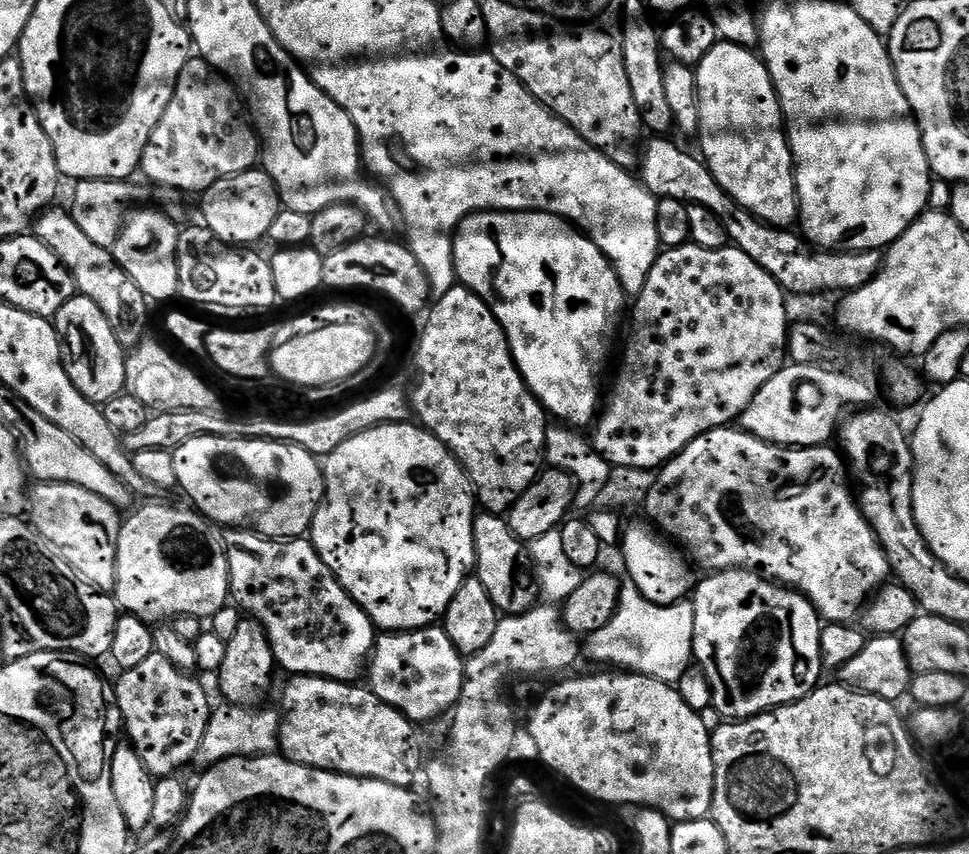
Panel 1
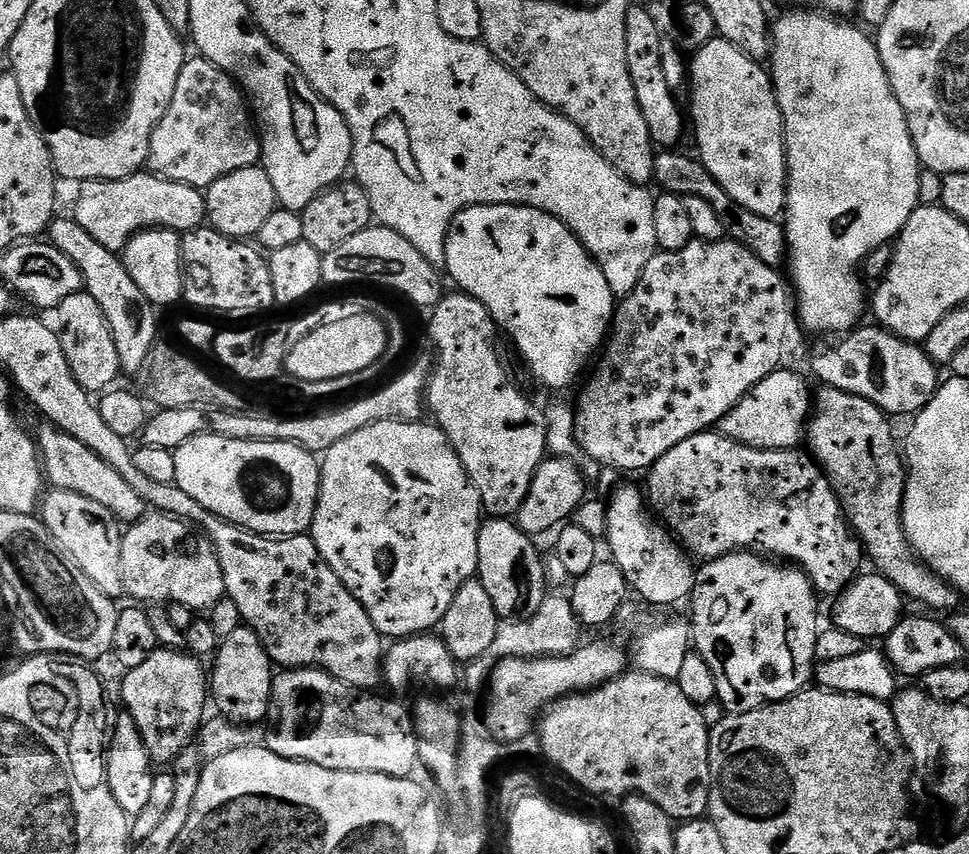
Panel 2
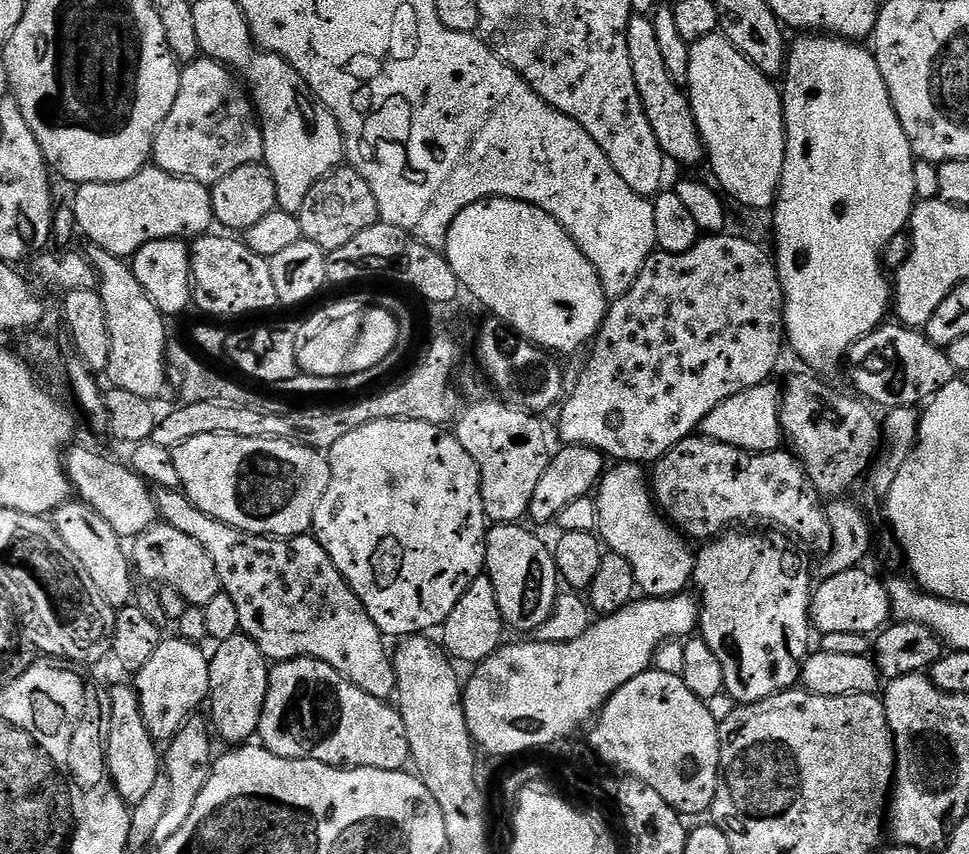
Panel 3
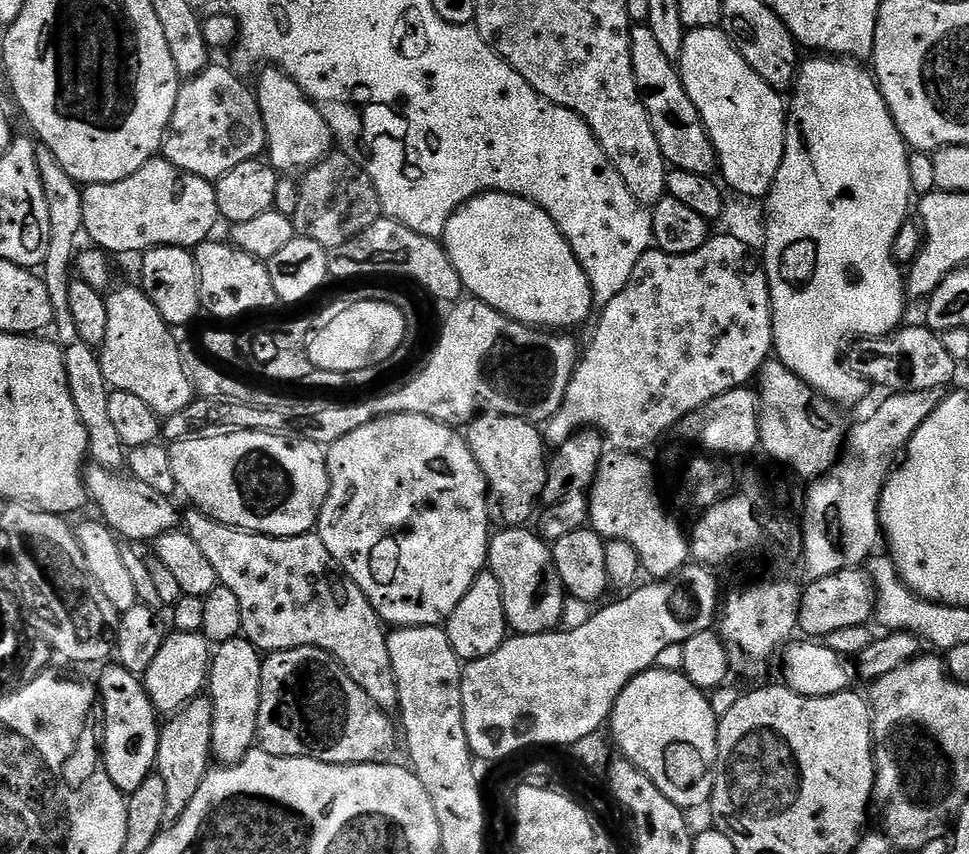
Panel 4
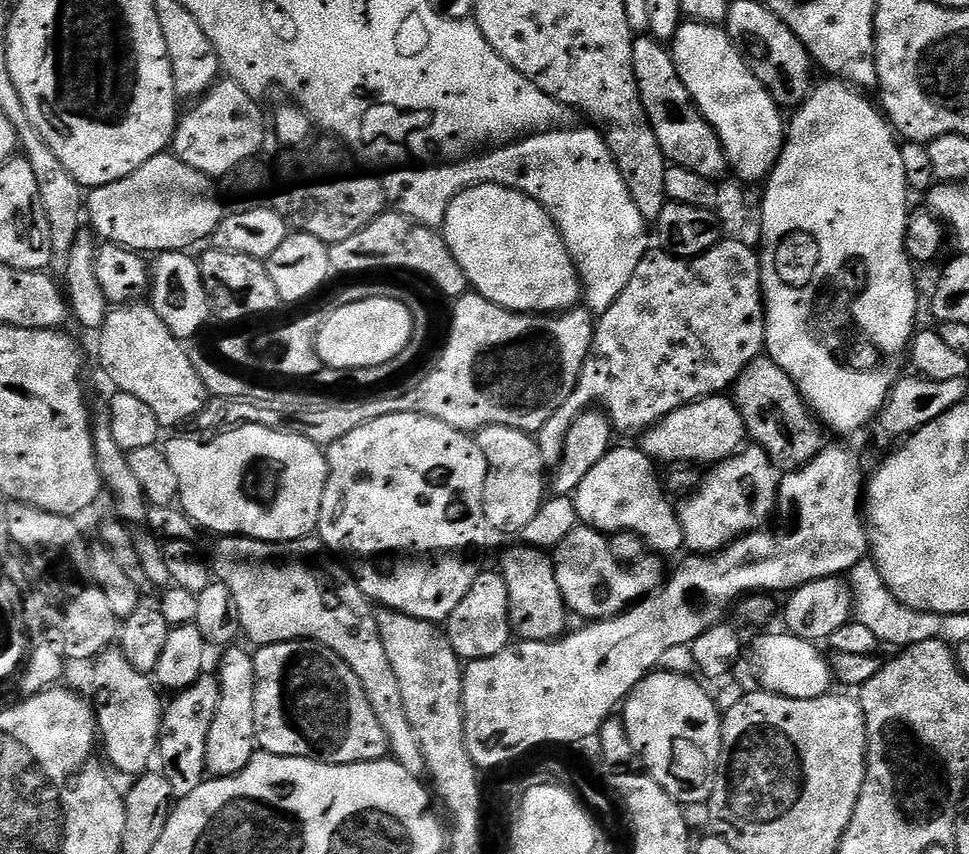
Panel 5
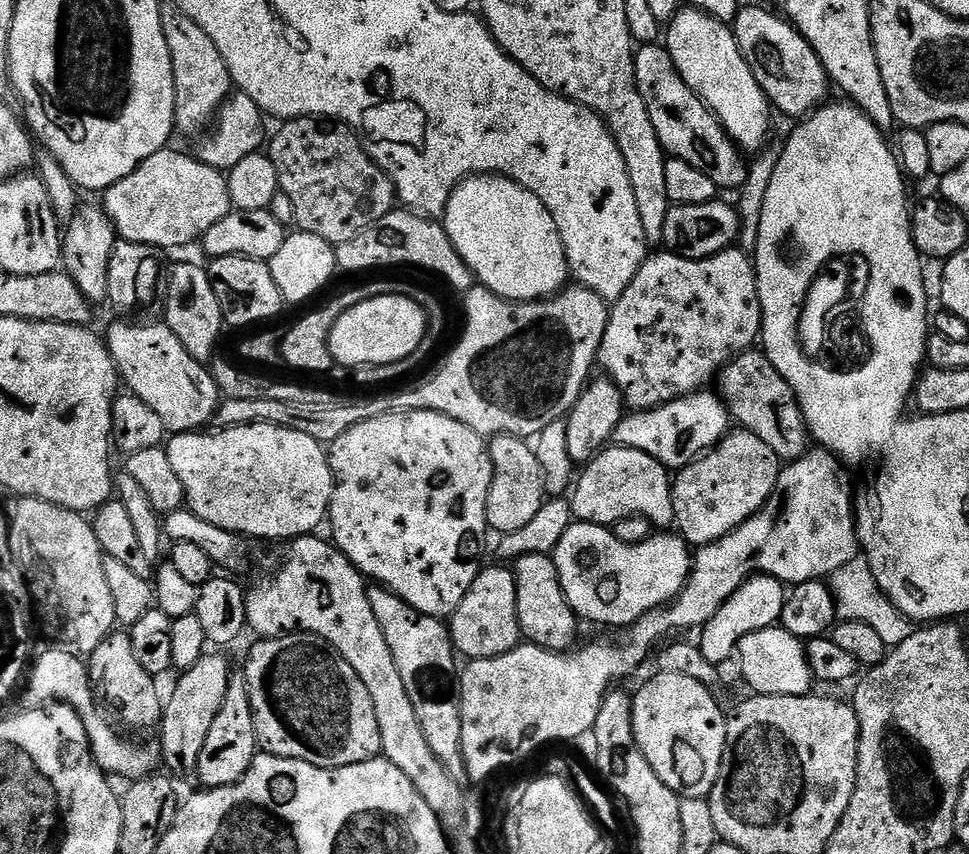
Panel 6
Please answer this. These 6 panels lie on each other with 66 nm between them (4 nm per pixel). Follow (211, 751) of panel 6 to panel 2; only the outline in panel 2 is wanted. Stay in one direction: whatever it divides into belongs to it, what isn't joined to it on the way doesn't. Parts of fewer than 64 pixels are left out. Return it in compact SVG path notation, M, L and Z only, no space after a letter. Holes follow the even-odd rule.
M242 626L234 630L234 634L223 637L219 641L216 655L216 676L214 672L214 683L210 688L210 696L214 701L214 708L217 708L219 715L225 720L230 720L234 724L253 726L269 719L272 711L272 681L274 679L274 665L272 659L266 654L262 642L254 634L254 630L247 626Z

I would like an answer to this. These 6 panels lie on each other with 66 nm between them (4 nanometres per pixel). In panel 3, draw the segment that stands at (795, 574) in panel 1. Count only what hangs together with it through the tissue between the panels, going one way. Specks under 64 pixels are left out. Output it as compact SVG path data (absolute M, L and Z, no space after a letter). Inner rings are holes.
M693 434L656 461L654 471L654 499L659 511L693 541L707 542L733 526L748 526L751 520L761 520L821 550L832 543L822 497L791 451L753 454Z

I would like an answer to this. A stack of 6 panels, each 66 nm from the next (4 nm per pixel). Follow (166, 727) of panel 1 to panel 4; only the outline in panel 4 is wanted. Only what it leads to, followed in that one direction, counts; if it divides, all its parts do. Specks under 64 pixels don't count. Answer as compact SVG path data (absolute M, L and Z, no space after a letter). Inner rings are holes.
M173 631L165 635L162 642L162 650L158 650L158 655L154 657L154 662L150 665L150 670L143 674L144 689L150 698L150 702L155 706L157 713L175 714L183 710L191 700L205 691L204 683L210 680L210 645L203 632L178 632Z

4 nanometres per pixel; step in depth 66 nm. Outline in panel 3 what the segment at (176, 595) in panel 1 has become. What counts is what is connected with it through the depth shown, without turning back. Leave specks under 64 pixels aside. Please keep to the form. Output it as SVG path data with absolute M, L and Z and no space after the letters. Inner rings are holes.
M157 522L146 529L141 536L135 537L133 548L130 548L130 560L135 571L144 579L156 586L173 588L186 598L189 605L203 606L210 602L222 590L218 570L214 570L214 561L206 550L190 534L174 530L174 526Z

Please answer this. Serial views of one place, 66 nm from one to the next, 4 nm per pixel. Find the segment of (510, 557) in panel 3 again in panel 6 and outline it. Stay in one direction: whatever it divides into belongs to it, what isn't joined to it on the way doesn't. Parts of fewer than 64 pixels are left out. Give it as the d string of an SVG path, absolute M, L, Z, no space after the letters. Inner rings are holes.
M526 554L515 561L516 601L520 635L529 644L537 644L548 652L567 652L577 643L576 611L568 605L562 582L558 578L556 561L551 555Z

